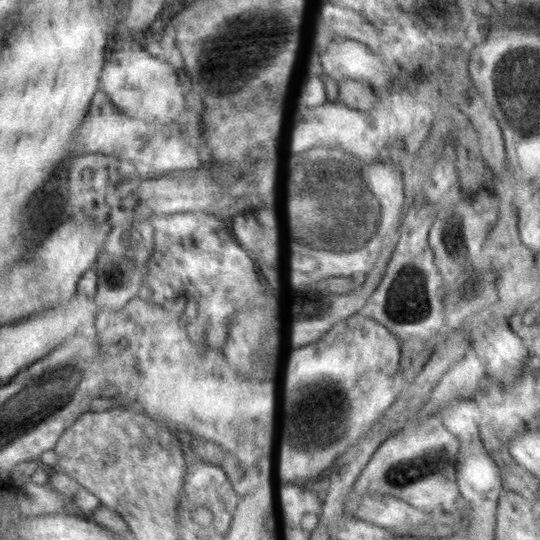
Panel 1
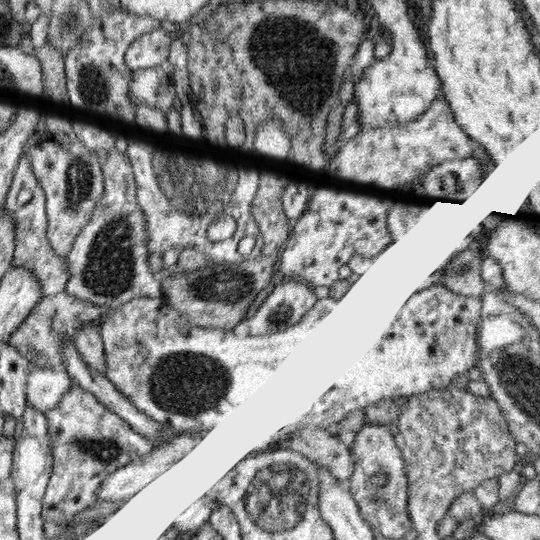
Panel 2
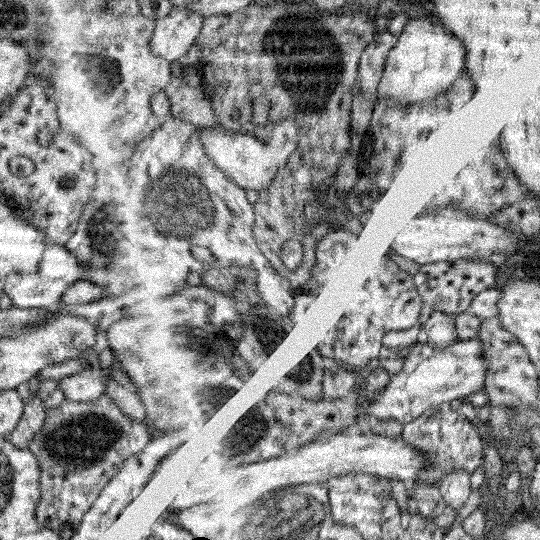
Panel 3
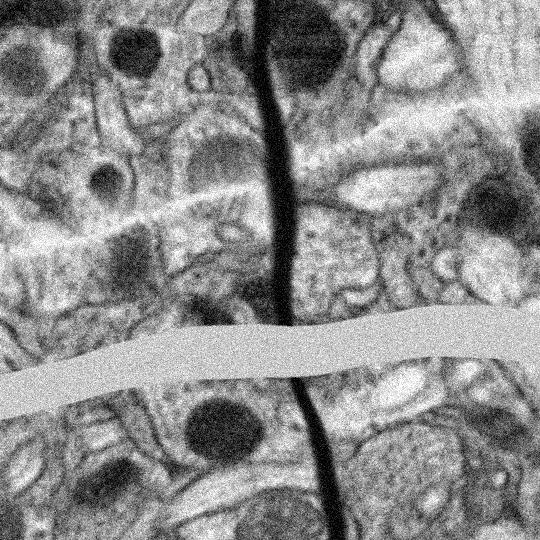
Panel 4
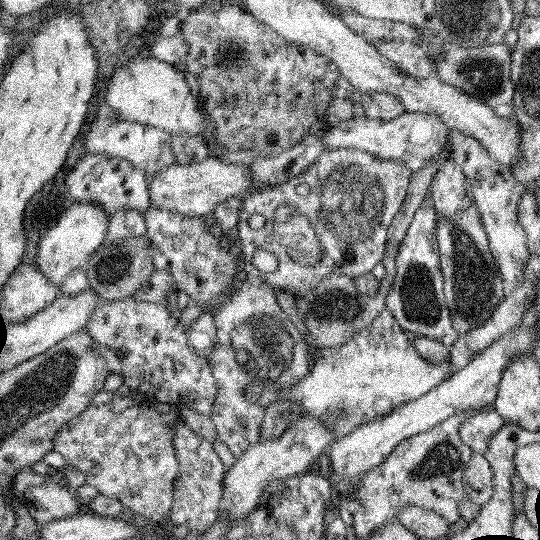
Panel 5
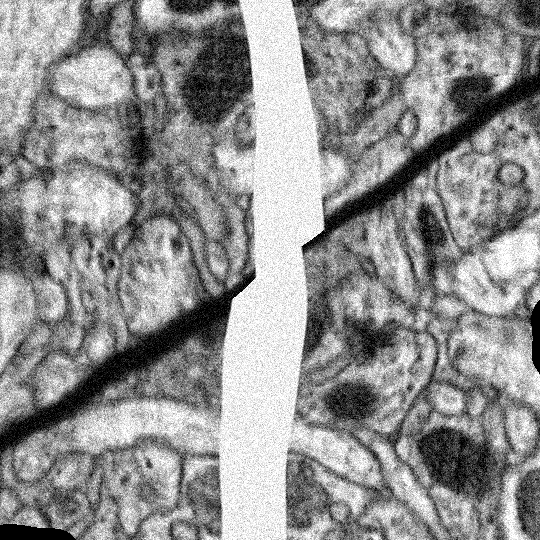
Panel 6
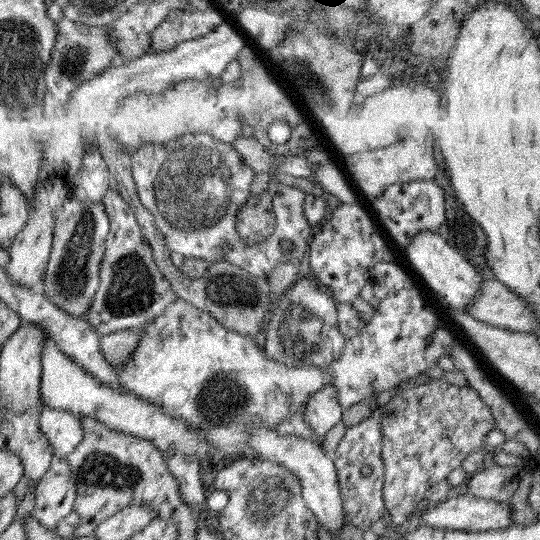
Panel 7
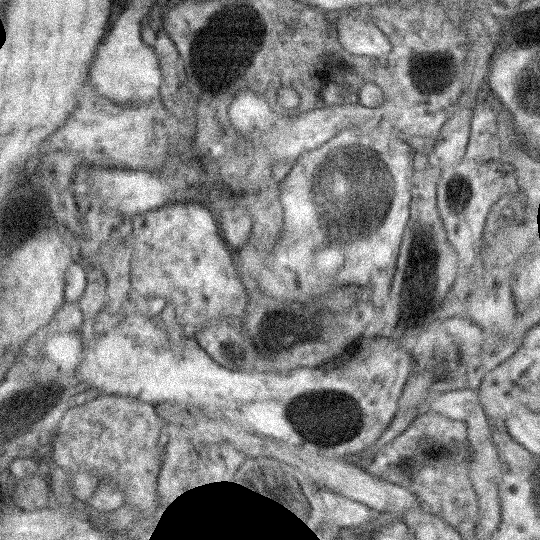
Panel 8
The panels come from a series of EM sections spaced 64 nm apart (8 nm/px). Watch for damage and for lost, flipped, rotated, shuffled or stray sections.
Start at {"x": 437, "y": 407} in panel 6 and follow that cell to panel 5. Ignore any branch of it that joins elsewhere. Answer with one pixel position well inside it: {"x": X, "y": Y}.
{"x": 477, "y": 430}

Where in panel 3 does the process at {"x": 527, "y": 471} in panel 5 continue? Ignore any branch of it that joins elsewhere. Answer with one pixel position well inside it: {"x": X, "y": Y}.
{"x": 1, "y": 416}

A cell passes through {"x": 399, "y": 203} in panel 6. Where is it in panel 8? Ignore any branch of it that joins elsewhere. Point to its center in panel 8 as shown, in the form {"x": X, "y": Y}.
{"x": 425, "y": 272}

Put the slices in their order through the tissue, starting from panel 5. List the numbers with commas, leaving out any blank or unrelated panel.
5, 7, 1, 2, 8, 4, 3, 6

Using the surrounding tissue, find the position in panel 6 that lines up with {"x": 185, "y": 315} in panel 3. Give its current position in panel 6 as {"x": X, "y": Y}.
{"x": 386, "y": 311}

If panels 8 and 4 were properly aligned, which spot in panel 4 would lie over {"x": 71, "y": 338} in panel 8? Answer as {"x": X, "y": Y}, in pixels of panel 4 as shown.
{"x": 453, "y": 363}

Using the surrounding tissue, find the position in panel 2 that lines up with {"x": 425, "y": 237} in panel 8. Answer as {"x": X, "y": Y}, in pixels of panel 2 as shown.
{"x": 113, "y": 218}

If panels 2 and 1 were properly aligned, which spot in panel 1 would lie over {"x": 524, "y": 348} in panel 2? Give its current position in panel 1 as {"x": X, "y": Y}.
{"x": 47, "y": 368}

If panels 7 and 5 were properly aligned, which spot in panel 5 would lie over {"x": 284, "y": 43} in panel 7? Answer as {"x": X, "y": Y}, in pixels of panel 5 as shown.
{"x": 253, "y": 11}

